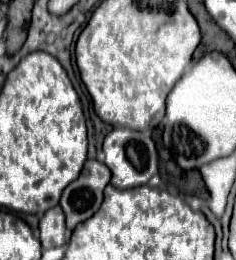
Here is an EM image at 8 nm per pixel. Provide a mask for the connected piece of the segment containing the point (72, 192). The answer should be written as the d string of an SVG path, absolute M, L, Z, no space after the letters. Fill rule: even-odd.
M87 161L81 175L63 191L61 207L67 217L69 231L99 211L103 203L103 189L109 179L111 171L105 163Z

